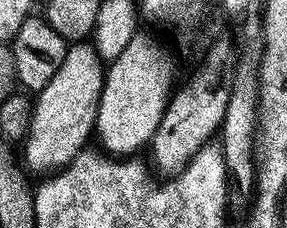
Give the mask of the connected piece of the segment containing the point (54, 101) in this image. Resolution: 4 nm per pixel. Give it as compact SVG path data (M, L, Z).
M69 43L66 58L62 58L62 66L58 66L58 74L54 74L54 78L40 89L32 105L28 134L22 141L22 164L29 173L59 172L79 152L85 151L87 144L84 143L93 139L96 130L105 71L105 65L91 43Z

